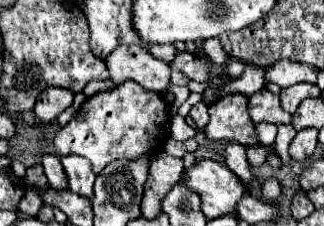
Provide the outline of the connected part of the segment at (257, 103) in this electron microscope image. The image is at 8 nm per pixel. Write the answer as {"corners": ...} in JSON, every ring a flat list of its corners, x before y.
{"corners":[[267,88,249,96,249,114,255,124,257,122,273,122,273,124,289,124,291,122,291,114,287,114,281,108,279,96,271,94]]}

